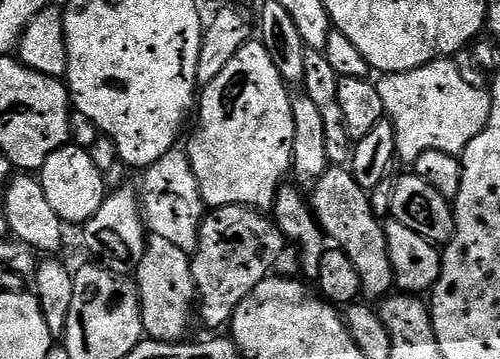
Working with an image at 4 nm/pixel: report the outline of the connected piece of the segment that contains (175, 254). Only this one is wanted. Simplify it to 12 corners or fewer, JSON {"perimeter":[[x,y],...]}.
{"perimeter":[[148,237],[135,269],[144,335],[188,337],[197,291],[188,251]]}

